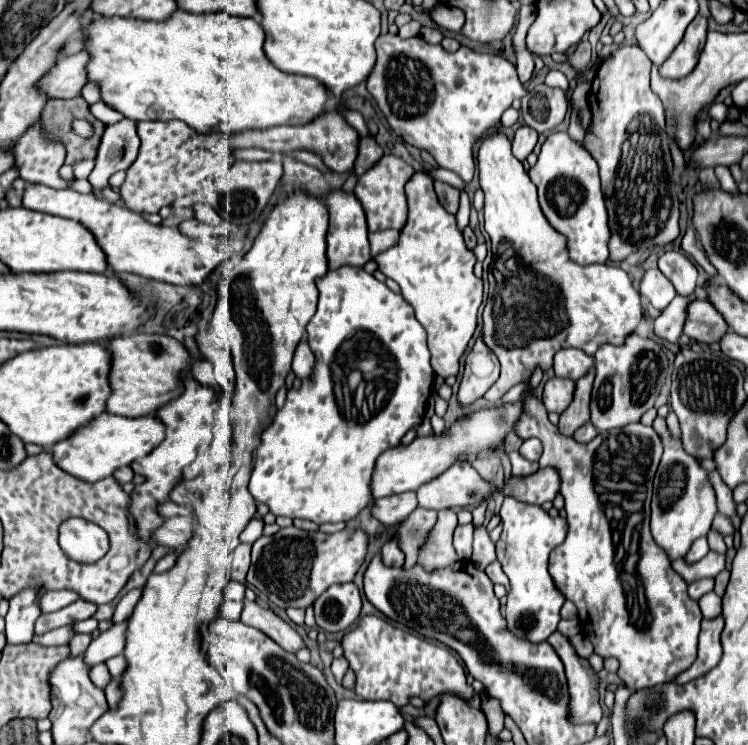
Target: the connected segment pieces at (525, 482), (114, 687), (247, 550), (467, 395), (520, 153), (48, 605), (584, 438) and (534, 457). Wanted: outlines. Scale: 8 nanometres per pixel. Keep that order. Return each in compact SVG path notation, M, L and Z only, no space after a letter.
M541 468L531 476L525 476L523 480L511 478L507 486L503 486L505 496L513 496L521 502L537 504L541 506L543 502L553 500L559 494L559 472L555 468Z
M111 680L109 684L107 684L107 688L105 688L105 698L107 698L107 704L109 704L109 710L111 708L115 708L117 704L119 704L119 700L121 700L121 684L119 684L119 680Z
M239 544L233 552L233 572L231 578L245 584L247 570L251 566L251 546L249 544Z
M477 338L473 350L465 360L465 372L461 380L457 400L461 406L469 406L479 400L499 378L499 360L495 354Z
M519 126L513 136L513 156L523 162L535 148L537 144L537 132L527 126Z
M47 590L43 594L43 598L41 598L41 610L45 614L57 612L59 608L65 608L65 606L73 604L75 600L79 600L77 592L71 592L71 590Z
M587 422L587 424L583 424L581 428L577 428L575 430L575 434L573 434L573 438L575 440L579 440L581 444L587 444L591 438L595 438L597 436L597 430L595 430L595 426L591 424L591 422Z
M535 438L525 440L525 442L521 444L521 448L519 448L519 454L521 454L525 460L529 460L529 462L537 462L539 456L541 456L541 452L543 452L543 446L541 446L539 440L535 440Z

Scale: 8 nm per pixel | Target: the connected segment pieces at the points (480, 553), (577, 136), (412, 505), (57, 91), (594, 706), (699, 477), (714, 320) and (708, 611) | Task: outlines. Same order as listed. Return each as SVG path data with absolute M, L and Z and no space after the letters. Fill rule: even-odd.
M475 526L475 542L473 542L473 564L477 568L485 568L495 560L495 544L489 540L485 526Z
M571 106L571 112L571 120L567 132L573 140L582 142L585 137L585 132L578 122L577 109Z
M403 492L375 500L371 506L371 516L377 518L383 526L393 526L405 520L415 508L417 508L415 492Z
M79 52L69 58L61 58L55 66L39 80L37 88L47 98L75 98L81 94L81 88L87 82L85 64L89 56L87 52Z
M553 632L547 642L553 646L557 656L565 666L565 676L569 684L569 720L571 724L597 724L601 720L599 706L599 680L597 672L587 666L585 658L579 658L561 632Z
M665 418L653 420L653 430L663 442L663 458L653 482L653 502L651 502L651 534L655 542L669 554L671 560L683 558L691 548L693 540L705 536L717 514L715 490L709 482L709 472L701 466L695 456L689 456L679 438L673 438Z
M705 298L693 300L687 306L683 332L689 338L711 344L711 342L719 342L719 336L723 336L725 330L727 330L727 322L719 316L719 312L715 312L715 308L711 308L711 302L707 302Z
M707 592L699 598L699 606L705 618L715 618L721 614L721 598L715 592Z

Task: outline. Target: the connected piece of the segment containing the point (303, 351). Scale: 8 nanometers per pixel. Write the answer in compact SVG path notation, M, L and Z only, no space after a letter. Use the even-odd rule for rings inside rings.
M303 338L299 342L299 346L295 348L295 356L293 356L293 372L297 374L297 378L307 378L311 372L313 372L313 364L315 364L315 358L313 358L313 352L307 344L307 338Z

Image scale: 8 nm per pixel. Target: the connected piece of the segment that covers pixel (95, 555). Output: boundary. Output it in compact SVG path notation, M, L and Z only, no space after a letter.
M69 518L61 524L59 544L69 558L83 564L97 562L109 550L107 532L83 518Z

